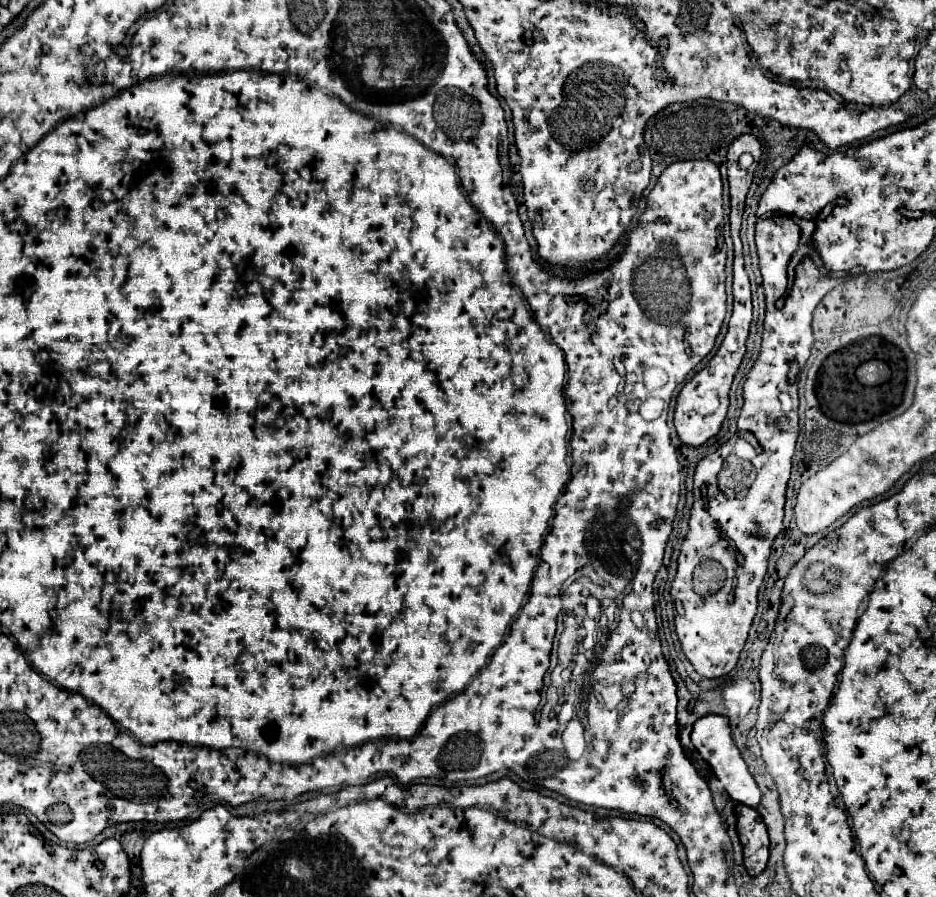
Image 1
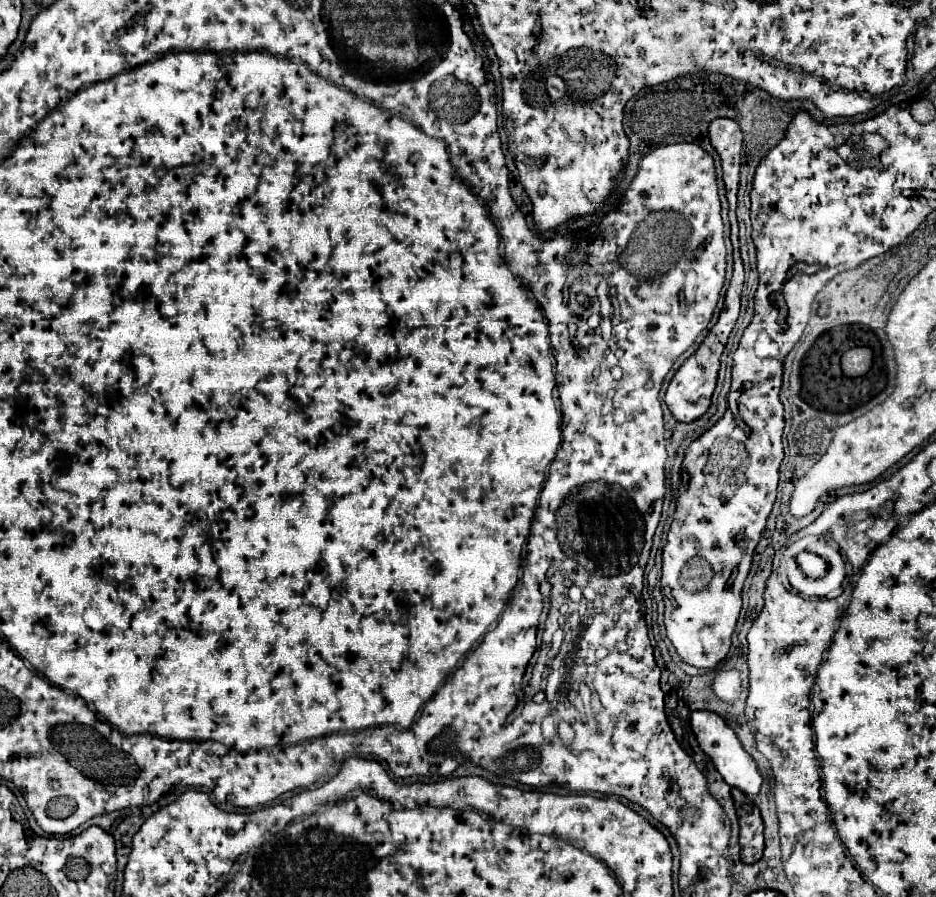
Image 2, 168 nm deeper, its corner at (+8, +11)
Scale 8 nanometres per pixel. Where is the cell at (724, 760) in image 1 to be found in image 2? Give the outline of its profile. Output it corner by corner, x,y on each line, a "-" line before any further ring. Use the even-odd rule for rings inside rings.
693,711
691,713
691,729
693,729
693,733
699,741
699,747
711,757
713,765
721,773
725,783
731,785
731,787
741,789
749,799
753,799
761,789
763,777
759,775
753,757
749,753
745,753
745,749
741,747
741,743
737,739
737,735
733,733
733,729
713,711

